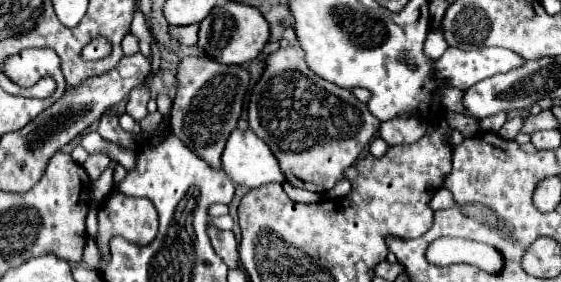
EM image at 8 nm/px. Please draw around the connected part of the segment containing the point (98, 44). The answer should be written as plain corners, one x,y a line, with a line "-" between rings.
94,37
84,49
82,49
82,57
86,61
98,61
102,57
108,57
110,53
110,43
104,39
104,37

